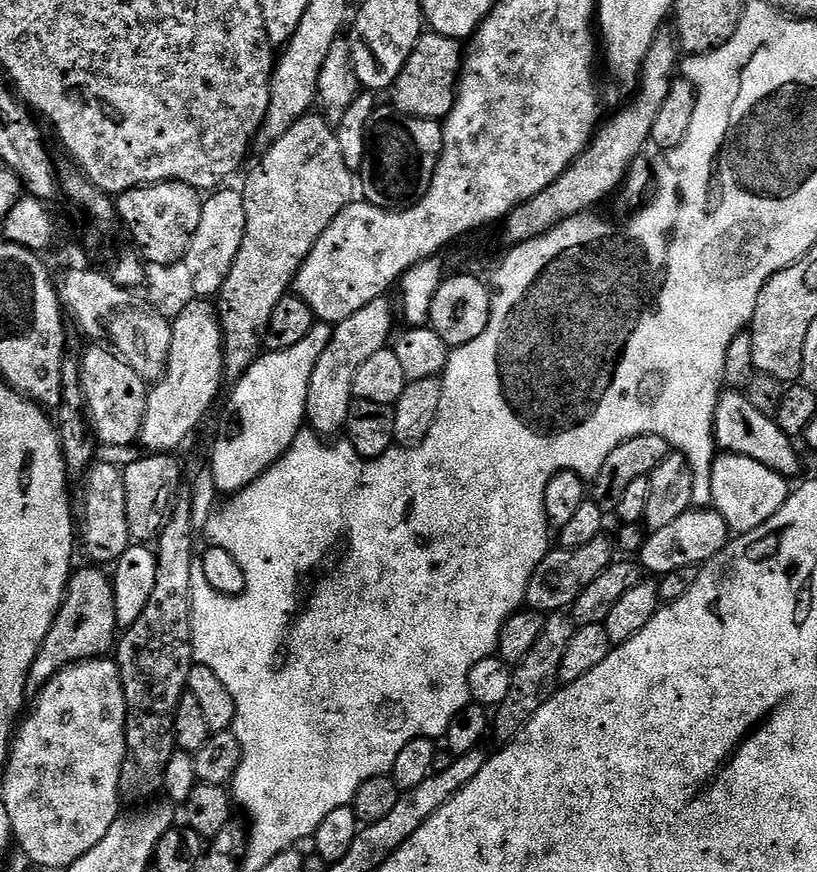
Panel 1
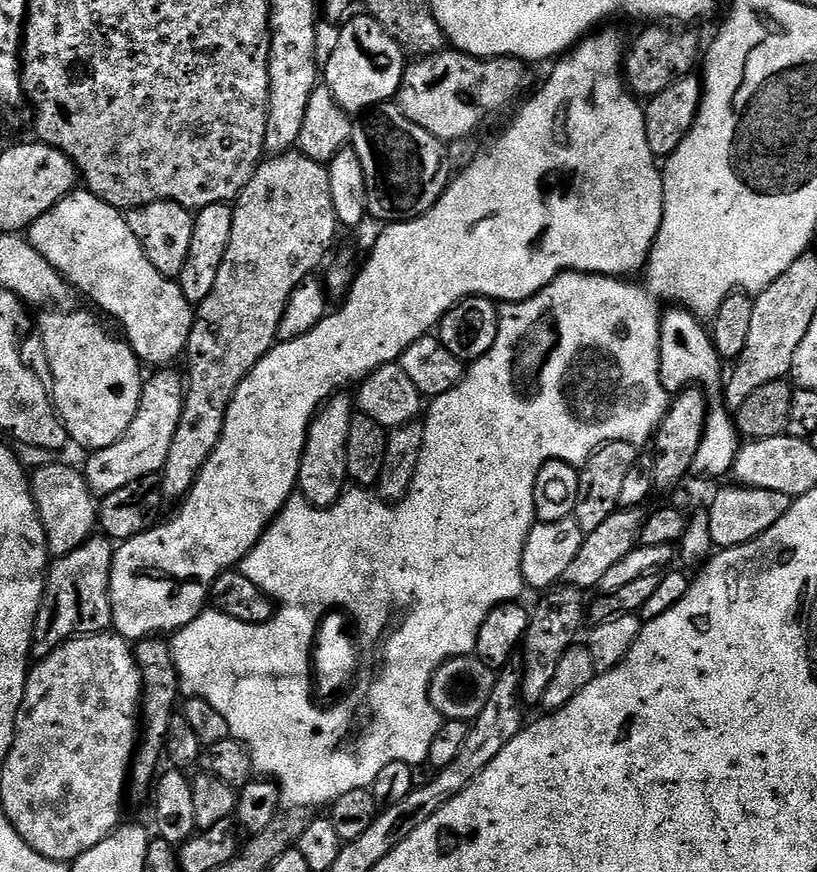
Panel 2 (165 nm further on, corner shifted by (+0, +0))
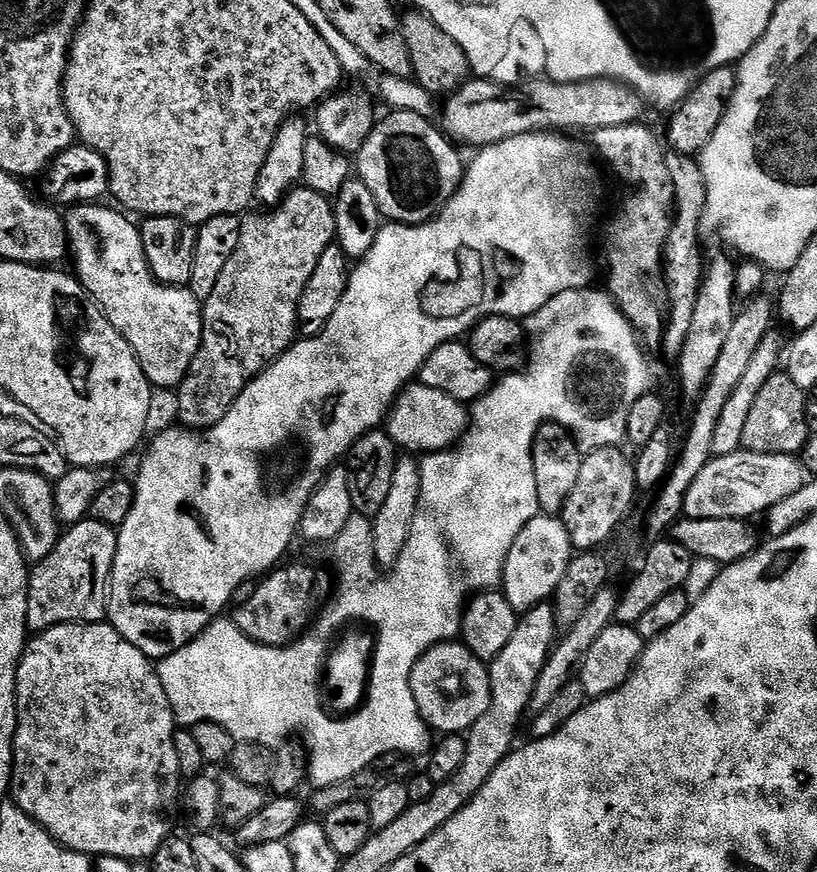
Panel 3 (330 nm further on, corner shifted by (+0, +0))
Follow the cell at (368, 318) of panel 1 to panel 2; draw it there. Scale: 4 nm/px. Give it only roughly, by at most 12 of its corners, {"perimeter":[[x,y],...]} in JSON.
{"perimeter":[[330,397],[308,428],[298,490],[334,506],[349,483],[353,397]]}

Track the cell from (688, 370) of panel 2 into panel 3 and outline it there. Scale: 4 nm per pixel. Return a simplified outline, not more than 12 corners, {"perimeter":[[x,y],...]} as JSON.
{"perimeter":[[479,149],[321,332],[143,449],[106,620],[156,662],[285,559],[438,346],[591,285],[589,149]]}

